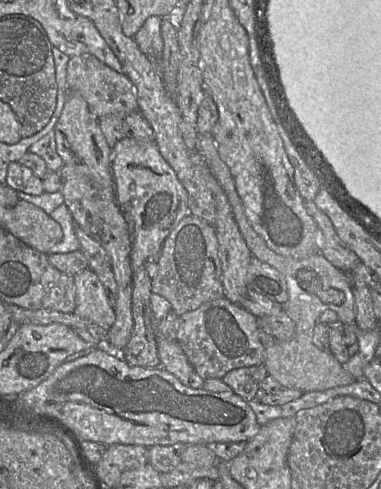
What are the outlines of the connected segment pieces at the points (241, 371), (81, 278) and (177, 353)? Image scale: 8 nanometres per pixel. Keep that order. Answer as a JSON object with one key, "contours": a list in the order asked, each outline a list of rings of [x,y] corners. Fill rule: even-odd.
{"contours":[[[[255,365],[232,370],[222,379],[232,391],[245,401],[254,399],[260,383],[268,376],[264,365]]],[[[89,267],[84,269],[74,276],[74,286],[74,313],[96,323],[104,330],[109,330],[116,315],[97,274]]],[[[156,332],[160,366],[182,384],[193,389],[203,388],[204,380],[196,373],[177,340],[171,341]]]]}

